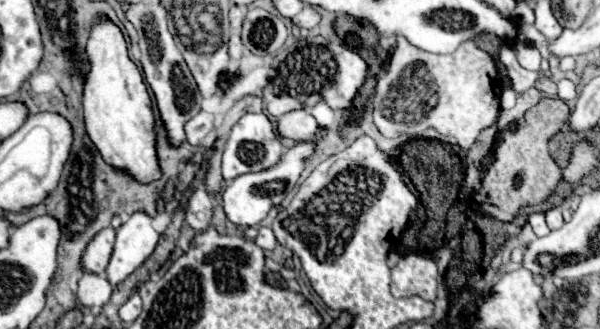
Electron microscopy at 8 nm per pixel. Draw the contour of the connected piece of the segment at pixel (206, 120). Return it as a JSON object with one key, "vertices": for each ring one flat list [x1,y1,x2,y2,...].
{"vertices":[[200,112,192,120,188,120,184,126,186,142,190,142,192,146,202,146,204,138,212,132,212,128,214,128,214,118,206,112]]}

